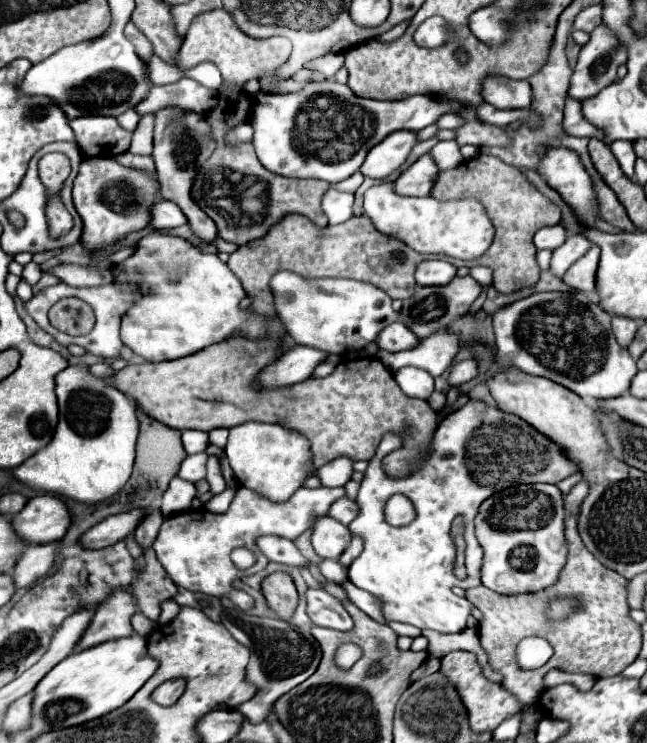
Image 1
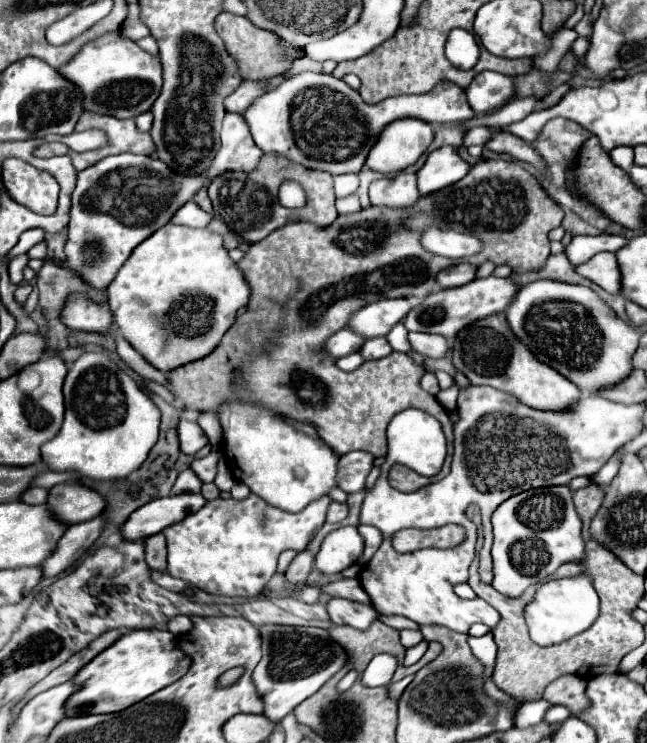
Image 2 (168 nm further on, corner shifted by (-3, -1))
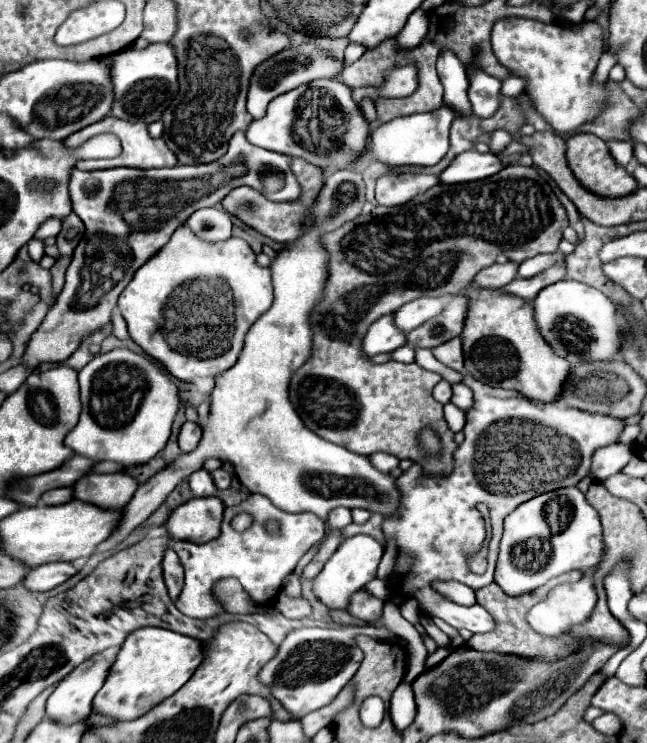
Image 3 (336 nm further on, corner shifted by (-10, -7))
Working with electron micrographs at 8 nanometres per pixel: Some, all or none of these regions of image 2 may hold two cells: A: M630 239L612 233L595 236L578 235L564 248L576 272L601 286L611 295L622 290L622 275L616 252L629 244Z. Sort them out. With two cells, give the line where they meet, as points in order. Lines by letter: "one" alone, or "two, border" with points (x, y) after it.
A: two, border (615, 253), (601, 251), (576, 267)

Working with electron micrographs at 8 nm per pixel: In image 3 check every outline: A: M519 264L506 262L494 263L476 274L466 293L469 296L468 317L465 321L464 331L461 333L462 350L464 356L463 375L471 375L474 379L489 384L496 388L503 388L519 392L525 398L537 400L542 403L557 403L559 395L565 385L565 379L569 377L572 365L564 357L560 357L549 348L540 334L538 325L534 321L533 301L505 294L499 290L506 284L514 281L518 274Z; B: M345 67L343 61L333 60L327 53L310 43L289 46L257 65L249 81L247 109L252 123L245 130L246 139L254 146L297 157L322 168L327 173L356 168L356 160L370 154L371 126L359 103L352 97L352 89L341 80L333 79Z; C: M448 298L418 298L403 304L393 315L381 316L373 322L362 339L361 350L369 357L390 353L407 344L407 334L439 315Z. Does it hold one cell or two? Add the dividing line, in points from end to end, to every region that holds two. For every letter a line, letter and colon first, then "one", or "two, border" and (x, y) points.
A: two, border (472, 285), (485, 288), (498, 289)
B: two, border (332, 79), (312, 79), (280, 93), (267, 104), (262, 116), (252, 119)
C: two, border (393, 315), (392, 323), (406, 335)

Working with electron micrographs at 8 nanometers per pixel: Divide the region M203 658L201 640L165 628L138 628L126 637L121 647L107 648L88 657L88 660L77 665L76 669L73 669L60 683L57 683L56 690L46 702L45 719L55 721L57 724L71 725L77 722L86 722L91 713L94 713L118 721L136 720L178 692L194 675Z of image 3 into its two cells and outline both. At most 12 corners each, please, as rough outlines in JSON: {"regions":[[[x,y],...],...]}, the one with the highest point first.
{"regions":[[[126,637],[92,713],[140,718],[203,661],[201,640]],[[119,647],[88,657],[46,702],[45,719],[86,722]]]}

